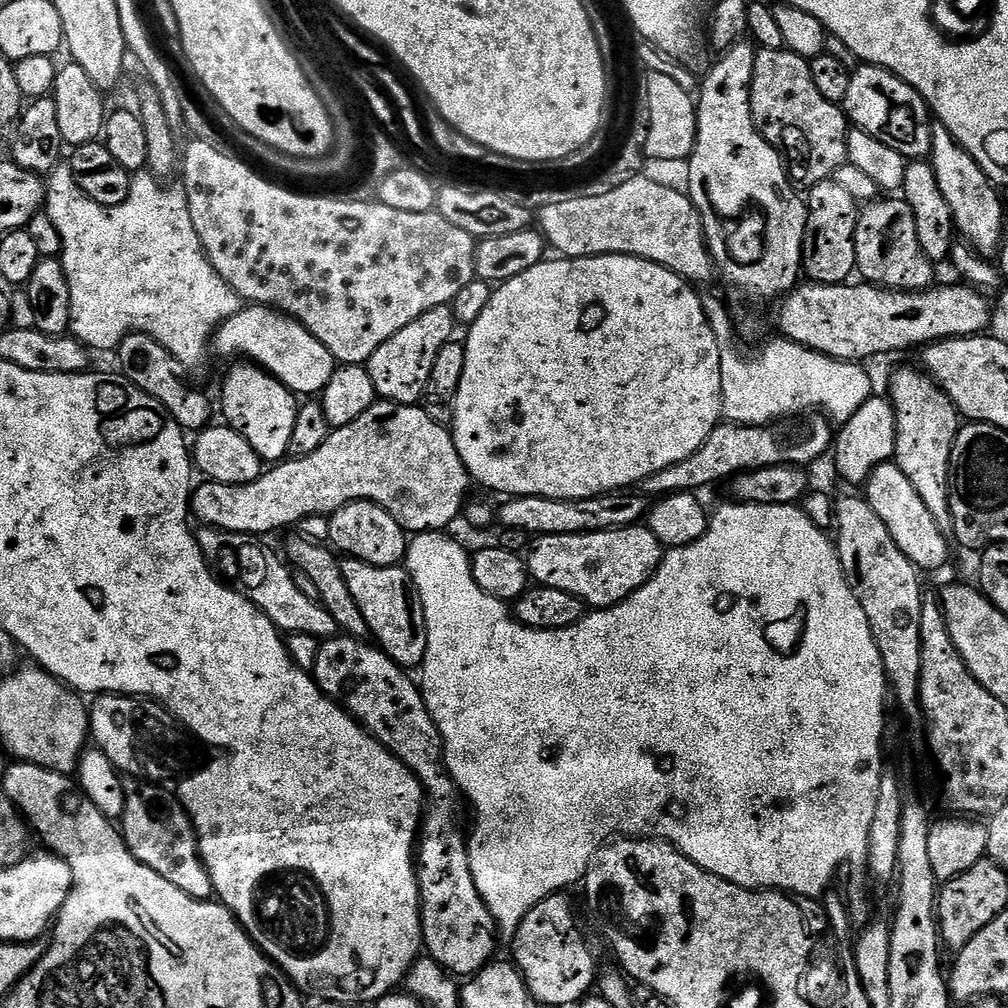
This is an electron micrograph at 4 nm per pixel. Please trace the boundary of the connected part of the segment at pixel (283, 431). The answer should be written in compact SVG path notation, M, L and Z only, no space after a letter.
M236 362L232 369L224 376L224 385L220 388L220 404L218 400L218 408L224 411L224 416L226 419L227 427L233 428L238 434L242 434L242 438L246 438L246 442L250 442L250 446L254 446L254 450L260 456L261 461L264 462L280 462L289 455L288 447L290 446L290 433L294 431L294 418L296 417L296 410L298 407L297 397L290 391L287 386L283 384L282 381L276 379L275 376L270 375L265 368L261 368L260 365L251 362Z

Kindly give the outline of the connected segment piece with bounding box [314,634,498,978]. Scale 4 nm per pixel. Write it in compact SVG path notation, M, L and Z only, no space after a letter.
M337 634L325 639L318 650L314 679L324 693L342 702L377 740L381 740L399 760L403 760L424 785L426 811L422 816L422 835L418 840L422 944L427 955L448 969L453 977L471 978L492 963L497 955L498 929L486 902L478 894L478 886L474 886L474 874L470 874L468 861L468 842L465 833L460 833L460 828L456 825L456 807L459 806L460 800L462 804L462 796L455 780L448 775L442 763L444 746L440 732L428 713L424 693L418 687L417 681L413 677L411 680L408 677L411 675L393 662L383 648L372 642L367 644L368 642L367 639L347 634Z

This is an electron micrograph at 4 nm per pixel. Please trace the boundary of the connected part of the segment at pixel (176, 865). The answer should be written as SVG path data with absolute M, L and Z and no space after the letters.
M137 778L125 779L124 789L126 790L126 810L122 817L122 835L128 848L150 870L162 874L166 882L174 882L178 890L190 894L196 900L212 900L212 875L204 861L200 859L200 841L196 838L196 828L192 824L192 819L188 816L188 811L184 809L184 804L175 791L172 792L160 782L145 782Z

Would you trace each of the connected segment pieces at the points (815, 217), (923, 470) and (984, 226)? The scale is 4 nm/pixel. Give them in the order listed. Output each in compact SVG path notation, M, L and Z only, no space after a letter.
M835 178L811 185L806 192L808 221L804 235L803 271L809 281L818 284L842 284L856 267L856 227L861 205Z
M900 368L892 376L890 399L896 409L894 462L910 478L914 490L918 490L918 498L934 514L934 522L948 530L952 527L952 447L962 427L962 417L940 385L927 372L916 368Z
M939 122L932 125L930 163L938 178L938 190L942 190L946 202L950 202L959 235L979 253L995 253L1005 239L1004 204L996 193L997 185L989 180L982 166L978 166L974 157L952 137L950 130Z

